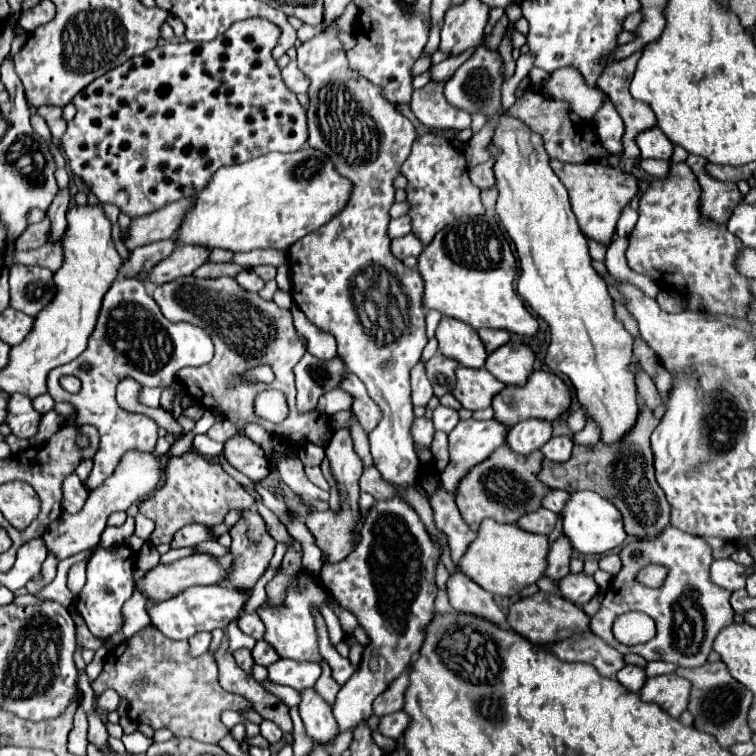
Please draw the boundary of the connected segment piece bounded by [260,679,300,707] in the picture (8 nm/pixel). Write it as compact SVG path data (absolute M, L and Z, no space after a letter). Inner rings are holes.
M262 681L260 683L266 691L270 691L272 695L276 695L278 699L282 699L288 707L298 707L298 703L300 703L300 693L298 691L294 691L292 687L286 687L286 685L278 685L278 683L272 683L272 681Z

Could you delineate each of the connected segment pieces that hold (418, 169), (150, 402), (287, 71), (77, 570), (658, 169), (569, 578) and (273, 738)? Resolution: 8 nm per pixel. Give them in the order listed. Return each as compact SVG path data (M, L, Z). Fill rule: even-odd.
M428 133L414 141L412 153L402 165L402 175L406 175L408 179L406 193L410 201L408 215L412 217L412 231L420 239L416 235L404 235L392 241L392 253L400 261L410 255L418 257L422 253L422 247L428 245L434 239L434 235L446 225L450 225L454 219L460 219L462 215L484 215L484 205L480 203L480 189L474 187L468 177L464 153L452 147L442 133ZM422 185L430 185L430 187L422 187ZM420 241L424 245L420 245Z
M142 389L140 393L140 403L148 405L148 407L158 407L158 401L160 401L160 393L162 389Z
M290 61L284 69L282 69L282 79L284 79L284 85L292 91L292 93L306 93L308 91L308 77L296 67L296 61Z
M86 561L72 565L68 573L68 589L72 591L72 595L78 595L80 589L84 587L84 573L86 573Z
M642 159L640 167L646 173L654 175L654 177L660 177L660 179L670 177L670 163L668 161L662 161L662 159Z
M578 573L578 575L566 575L564 579L558 581L558 589L560 595L568 601L572 601L574 605L582 607L584 603L588 603L596 593L598 593L598 585L590 575Z
M262 721L262 723L260 723L260 735L262 735L270 745L274 745L274 743L280 741L282 731L280 731L272 721Z

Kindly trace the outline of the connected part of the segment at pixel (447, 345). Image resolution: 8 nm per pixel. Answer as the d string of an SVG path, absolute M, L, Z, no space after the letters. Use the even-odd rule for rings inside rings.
M442 317L436 329L436 339L438 339L438 351L444 357L450 357L464 367L474 367L474 369L484 367L486 363L484 345L476 329L472 329L464 321Z

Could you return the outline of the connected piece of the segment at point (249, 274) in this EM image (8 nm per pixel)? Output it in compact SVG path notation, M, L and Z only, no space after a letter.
M242 271L242 273L238 273L236 281L248 293L260 293L260 289L264 287L264 281L254 271Z

